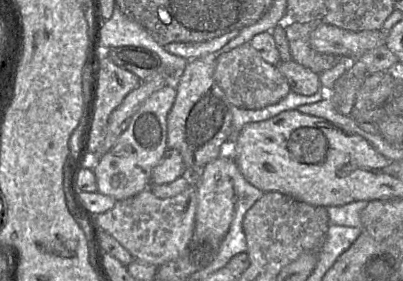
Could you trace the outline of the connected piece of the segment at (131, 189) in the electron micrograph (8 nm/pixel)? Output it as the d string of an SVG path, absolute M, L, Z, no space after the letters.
M164 86L154 92L134 114L115 145L95 163L92 170L101 194L118 201L149 188L152 169L161 161L168 149L167 115L174 104L176 94L176 88L170 86Z

